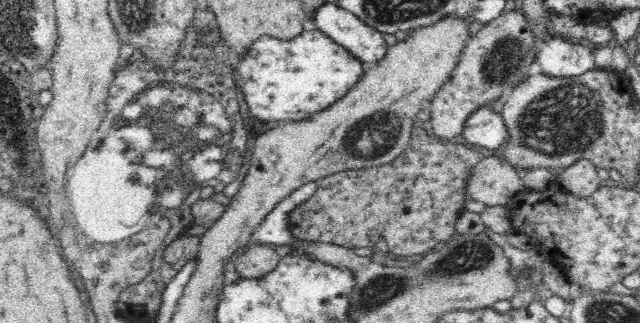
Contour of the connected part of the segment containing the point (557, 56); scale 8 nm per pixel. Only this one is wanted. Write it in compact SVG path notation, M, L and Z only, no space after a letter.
M549 39L539 43L536 64L551 76L577 76L596 70L593 46L568 40Z

